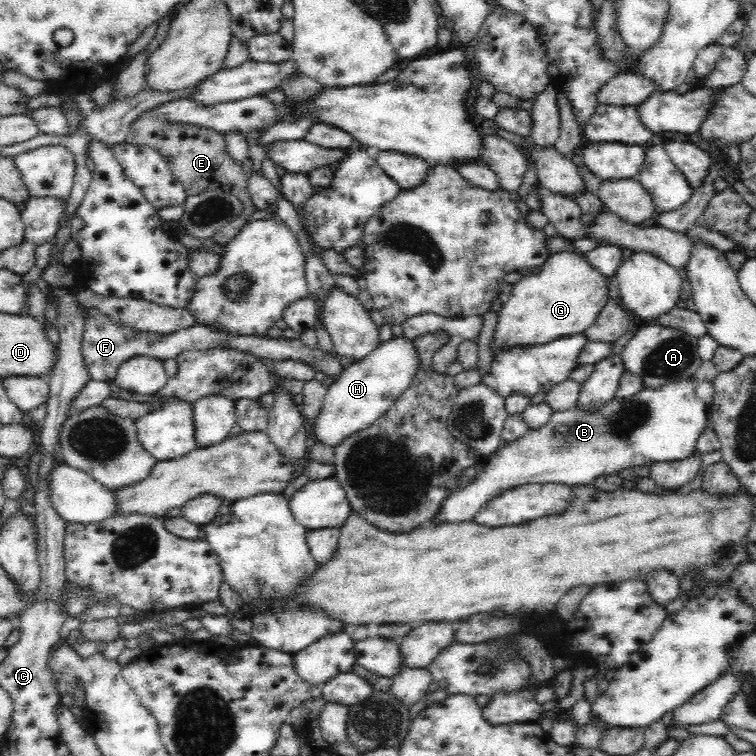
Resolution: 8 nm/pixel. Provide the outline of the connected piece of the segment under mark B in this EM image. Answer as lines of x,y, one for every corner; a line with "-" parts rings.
688,378
670,382
658,388
644,388
623,401
615,396
598,411
584,411
579,407
573,407
571,410
554,412
544,426
501,447
474,479
460,481
458,488
443,501
439,512
434,514
431,521
435,523
470,522
482,506
487,505
489,501
505,491
520,485
556,483
570,487
593,486
598,476
614,475
614,472
630,466
683,461
696,451
698,436
708,426
707,419
709,419
707,405
696,395
695,382

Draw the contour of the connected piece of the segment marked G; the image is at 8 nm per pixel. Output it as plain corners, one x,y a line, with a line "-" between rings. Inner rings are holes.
581,252
551,254
540,272
522,277
504,299
497,314
497,327
492,349
512,349
515,346
543,345
553,340
583,333
596,322
598,313
610,300
610,277
594,269

